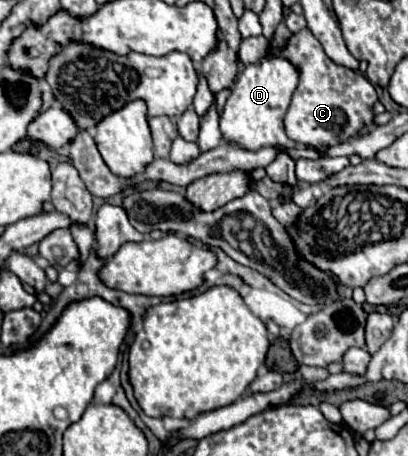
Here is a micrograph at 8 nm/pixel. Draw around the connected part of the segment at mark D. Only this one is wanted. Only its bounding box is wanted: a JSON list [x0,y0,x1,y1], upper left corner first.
[219,54,297,150]

